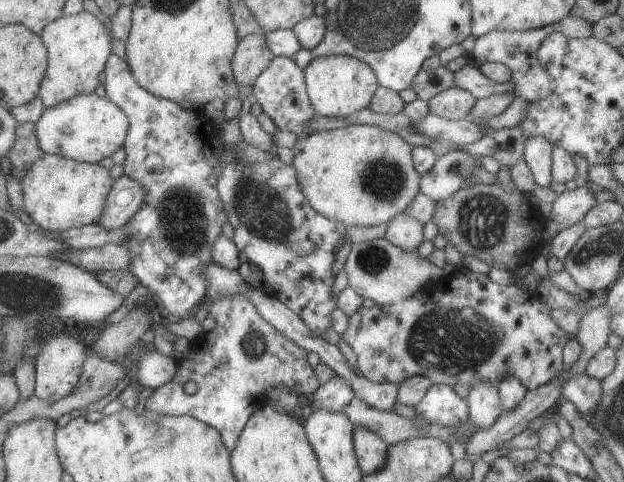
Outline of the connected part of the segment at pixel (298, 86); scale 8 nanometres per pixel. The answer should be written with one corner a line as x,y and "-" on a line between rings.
274,56
271,64
256,78
253,94
280,131
293,132
297,141
310,133
310,123
317,115
309,100
304,72
292,57

